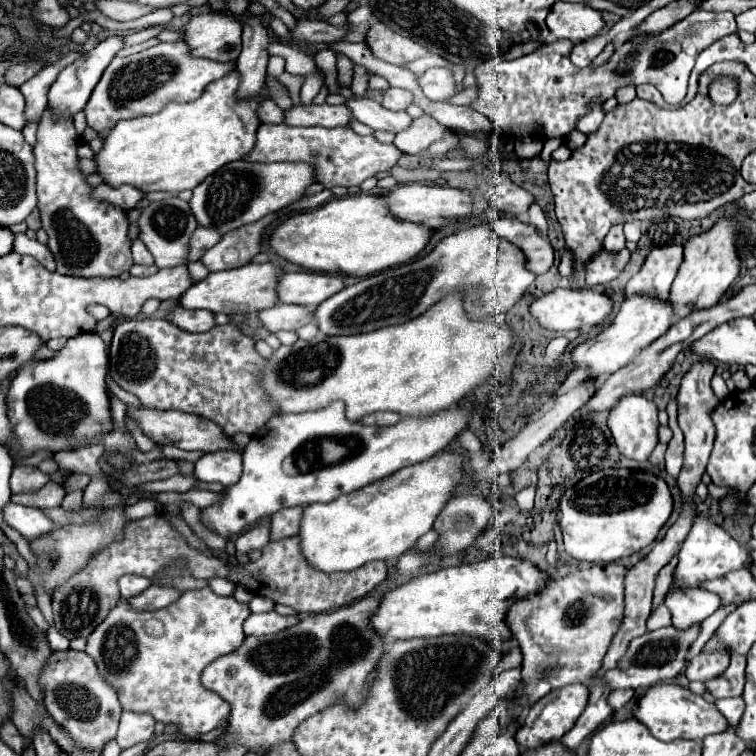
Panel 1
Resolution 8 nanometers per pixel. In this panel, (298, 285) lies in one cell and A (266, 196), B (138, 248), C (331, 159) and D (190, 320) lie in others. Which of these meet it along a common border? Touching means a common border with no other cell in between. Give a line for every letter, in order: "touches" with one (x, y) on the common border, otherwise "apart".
A: apart
B: apart
C: apart
D: apart

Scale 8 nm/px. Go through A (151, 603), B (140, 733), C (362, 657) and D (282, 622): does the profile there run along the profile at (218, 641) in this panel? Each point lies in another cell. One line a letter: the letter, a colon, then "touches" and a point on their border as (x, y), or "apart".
A: touches (156, 609)
B: touches (141, 713)
C: touches (214, 691)
D: touches (242, 623)

